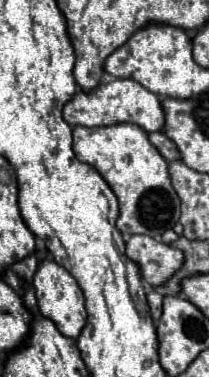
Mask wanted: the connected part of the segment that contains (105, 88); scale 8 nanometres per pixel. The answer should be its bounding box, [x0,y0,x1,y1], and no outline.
[63,79,165,133]

